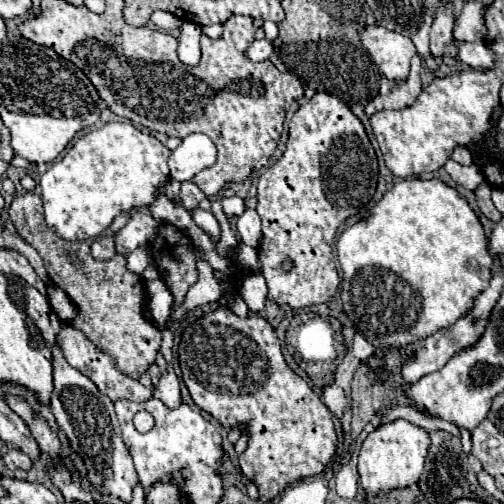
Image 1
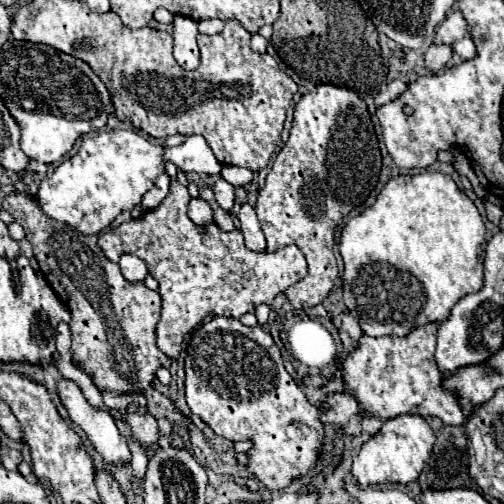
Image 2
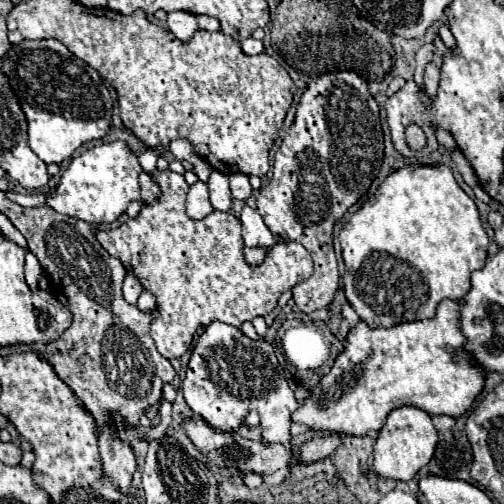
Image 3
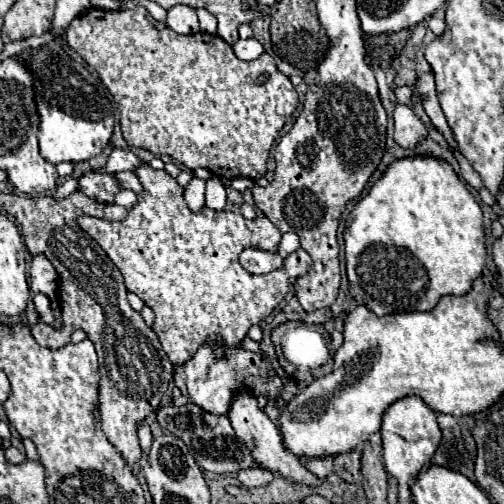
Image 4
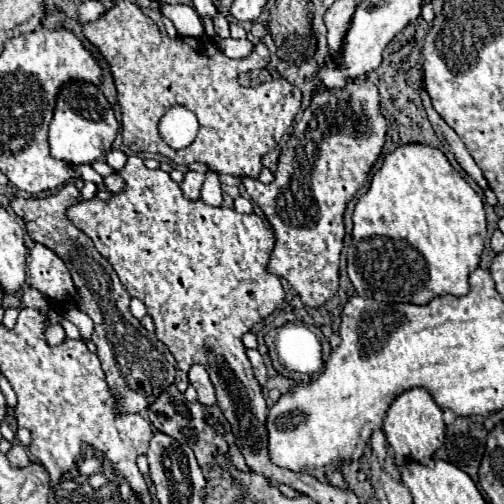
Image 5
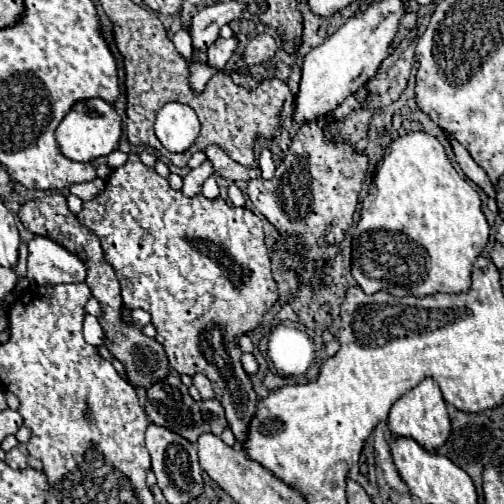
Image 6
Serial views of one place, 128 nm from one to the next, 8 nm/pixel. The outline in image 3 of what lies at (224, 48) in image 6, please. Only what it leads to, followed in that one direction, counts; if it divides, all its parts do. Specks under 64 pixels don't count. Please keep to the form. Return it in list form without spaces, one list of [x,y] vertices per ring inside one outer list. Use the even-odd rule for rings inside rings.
[[[246,38],[242,42],[242,52],[248,54],[248,56],[256,56],[256,54],[262,54],[264,48],[262,48],[262,40],[254,40],[254,38]]]

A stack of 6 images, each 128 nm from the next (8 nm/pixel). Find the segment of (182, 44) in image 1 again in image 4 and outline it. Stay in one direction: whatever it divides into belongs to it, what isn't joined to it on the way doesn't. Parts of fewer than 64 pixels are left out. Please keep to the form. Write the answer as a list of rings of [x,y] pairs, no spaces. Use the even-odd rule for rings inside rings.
[[[174,6],[168,10],[168,28],[172,28],[178,34],[196,34],[198,28],[198,16],[196,10],[190,6]]]

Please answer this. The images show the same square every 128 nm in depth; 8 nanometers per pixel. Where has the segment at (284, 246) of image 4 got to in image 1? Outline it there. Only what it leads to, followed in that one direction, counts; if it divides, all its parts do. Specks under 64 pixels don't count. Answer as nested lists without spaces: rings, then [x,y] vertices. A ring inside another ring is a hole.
[[[246,208],[244,214],[238,218],[238,238],[242,244],[258,248],[260,240],[262,240],[262,232],[260,232],[260,216],[256,210]]]

